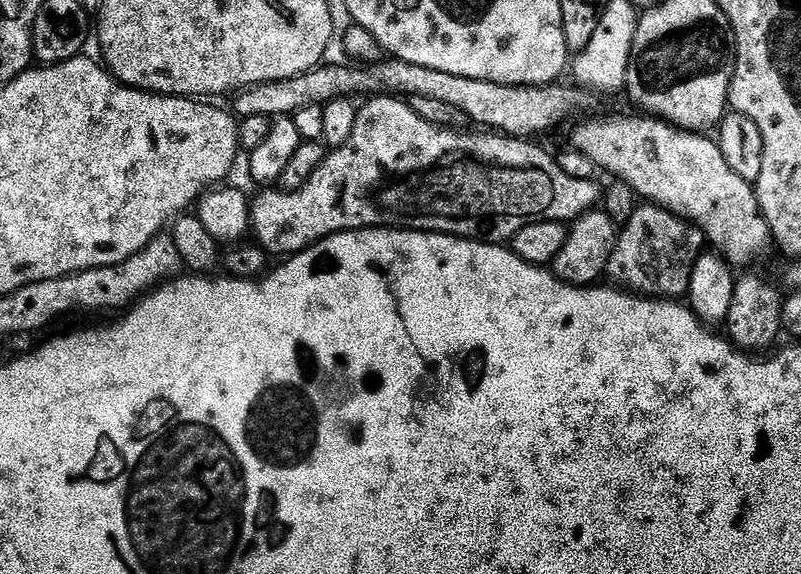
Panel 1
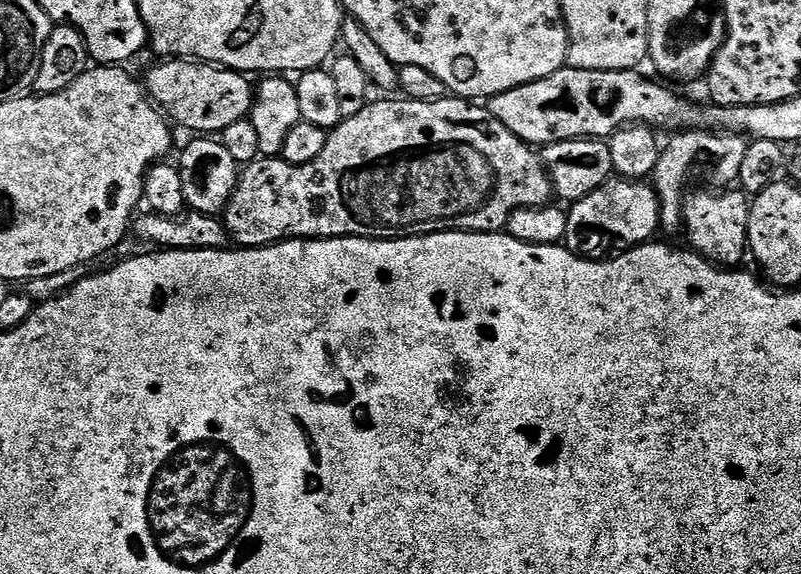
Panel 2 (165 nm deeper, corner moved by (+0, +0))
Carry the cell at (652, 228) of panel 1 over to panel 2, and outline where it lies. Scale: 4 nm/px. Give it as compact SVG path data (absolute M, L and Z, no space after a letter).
M687 129L675 133L667 146L661 149L658 164L652 171L651 179L656 191L658 212L661 229L666 233L678 231L683 227L682 205L686 195L683 188L688 172L700 154L714 158L724 158L724 168L720 169L718 176L722 180L737 181L740 177L743 155L746 154L749 143L745 137L735 133L718 133L707 129Z

